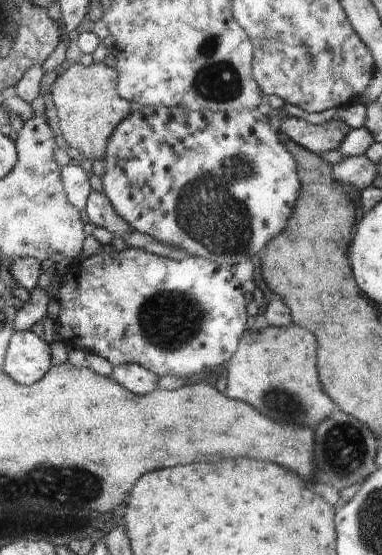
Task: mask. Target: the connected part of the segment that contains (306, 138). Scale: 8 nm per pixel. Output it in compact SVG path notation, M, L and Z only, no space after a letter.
M287 116L282 122L276 123L276 126L287 138L318 155L337 149L350 131L349 126L339 118L312 125L303 119Z

